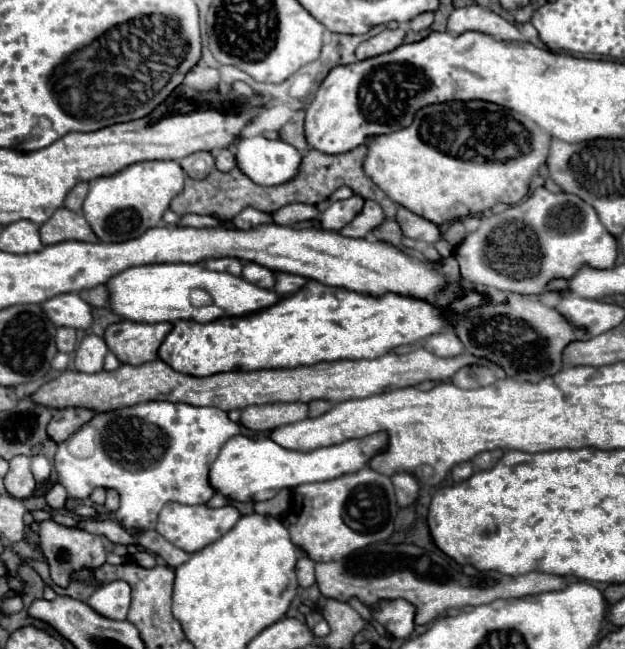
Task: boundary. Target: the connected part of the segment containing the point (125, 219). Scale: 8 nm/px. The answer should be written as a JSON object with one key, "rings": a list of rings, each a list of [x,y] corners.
{"rings":[[[143,161],[125,167],[111,177],[99,177],[89,183],[89,193],[83,201],[83,215],[99,241],[115,243],[143,235],[155,227],[175,195],[183,191],[185,171],[177,161]]]}

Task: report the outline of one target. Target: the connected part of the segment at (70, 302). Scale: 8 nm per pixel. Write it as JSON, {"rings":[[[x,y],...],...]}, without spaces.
{"rings":[[[63,293],[53,299],[47,299],[43,311],[57,327],[73,327],[73,329],[89,329],[93,323],[91,307],[77,293]]]}

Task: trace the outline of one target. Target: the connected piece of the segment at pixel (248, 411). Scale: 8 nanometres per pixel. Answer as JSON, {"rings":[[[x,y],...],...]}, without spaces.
{"rings":[[[271,403],[251,405],[241,411],[241,425],[251,431],[271,431],[307,417],[305,403]]]}

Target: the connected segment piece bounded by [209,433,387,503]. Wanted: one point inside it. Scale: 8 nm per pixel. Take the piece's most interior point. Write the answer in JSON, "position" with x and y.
{"position":[246,470]}

